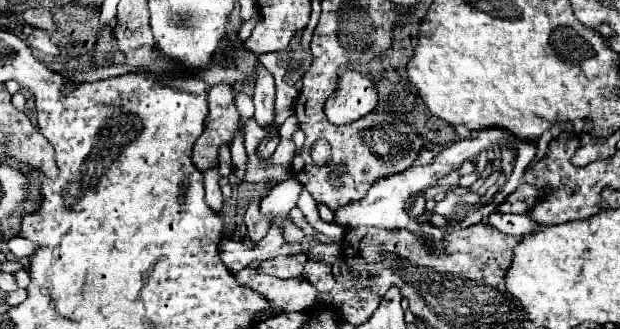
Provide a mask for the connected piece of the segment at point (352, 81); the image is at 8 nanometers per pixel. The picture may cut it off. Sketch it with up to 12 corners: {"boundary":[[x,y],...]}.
{"boundary":[[347,70],[325,104],[331,124],[359,120],[375,106],[373,76]]}

